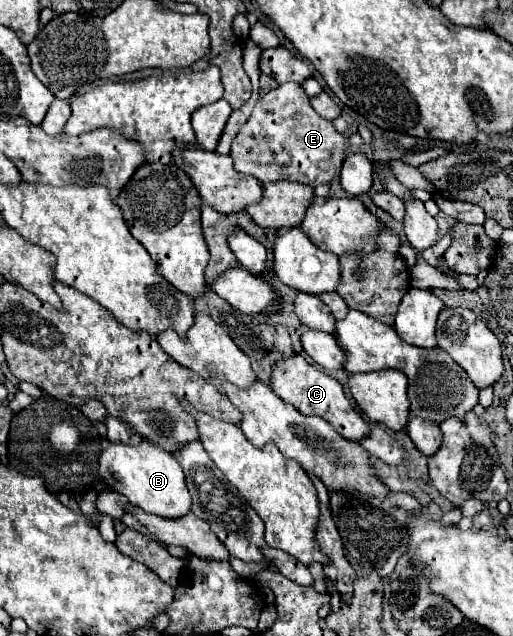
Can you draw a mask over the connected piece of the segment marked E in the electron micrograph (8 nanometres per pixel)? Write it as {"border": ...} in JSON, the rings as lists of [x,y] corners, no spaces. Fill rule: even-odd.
{"border":[[[286,82],[258,100],[248,122],[232,140],[230,158],[234,160],[236,170],[250,174],[264,184],[292,180],[316,188],[318,184],[330,184],[330,180],[340,174],[346,158],[346,138],[330,120],[314,112],[300,84]]]}

